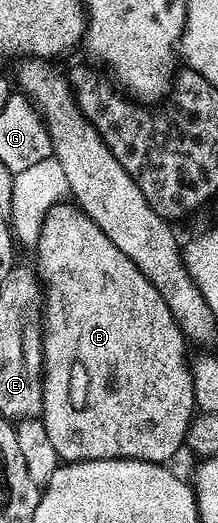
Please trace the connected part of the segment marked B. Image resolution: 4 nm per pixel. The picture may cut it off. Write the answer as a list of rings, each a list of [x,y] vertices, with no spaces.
[[[59,204],[59,205],[56,205],[56,206],[54,206],[54,207],[52,207],[52,208],[51,208],[51,209],[50,209],[50,210],[49,210],[49,211],[48,211],[48,212],[47,212],[47,213],[46,213],[46,219],[44,219],[44,221],[42,221],[42,231],[41,231],[41,232],[40,232],[40,236],[39,236],[39,237],[38,237],[38,245],[37,245],[37,247],[36,247],[36,253],[38,253],[38,262],[37,262],[37,261],[36,261],[36,273],[37,273],[37,275],[38,275],[38,277],[39,277],[39,279],[40,279],[40,281],[41,281],[41,283],[42,283],[42,288],[43,288],[43,291],[44,291],[44,305],[43,305],[43,307],[42,307],[42,316],[41,316],[41,319],[40,319],[40,321],[41,321],[41,323],[42,323],[42,413],[41,413],[41,415],[40,415],[40,421],[42,421],[42,423],[43,423],[43,424],[44,424],[44,428],[45,428],[45,429],[46,429],[46,431],[47,431],[47,432],[48,432],[48,440],[52,440],[52,448],[56,448],[56,452],[57,452],[57,453],[58,453],[58,457],[59,457],[59,459],[61,459],[61,461],[62,461],[62,462],[63,462],[63,463],[68,463],[68,462],[87,462],[87,461],[88,461],[88,460],[112,460],[112,459],[113,459],[113,458],[131,458],[131,459],[132,459],[132,460],[140,460],[140,461],[141,461],[141,462],[153,462],[153,463],[155,463],[155,464],[166,464],[166,463],[169,463],[169,462],[166,462],[166,461],[168,461],[168,460],[169,460],[169,458],[170,458],[170,457],[172,457],[172,456],[173,456],[173,454],[174,454],[174,453],[176,453],[176,452],[177,452],[177,450],[178,450],[178,449],[180,449],[180,448],[181,448],[181,449],[183,449],[183,446],[184,446],[184,443],[185,443],[185,440],[186,440],[186,433],[187,433],[187,432],[188,432],[188,428],[189,428],[189,427],[190,427],[190,424],[191,424],[191,422],[193,422],[193,421],[194,421],[194,419],[195,419],[195,417],[196,417],[196,407],[195,407],[195,404],[194,404],[194,371],[193,371],[193,369],[192,369],[192,362],[191,362],[191,359],[190,359],[190,358],[189,358],[189,357],[188,357],[188,358],[187,358],[187,359],[186,359],[186,346],[187,346],[187,347],[188,347],[188,339],[186,339],[186,337],[185,337],[185,336],[183,336],[183,335],[182,335],[182,329],[180,329],[180,327],[178,327],[178,326],[177,326],[177,324],[175,324],[175,323],[174,323],[174,317],[173,317],[173,316],[172,316],[172,312],[171,312],[171,311],[170,311],[170,309],[169,309],[169,308],[168,308],[168,304],[164,304],[164,296],[160,296],[160,292],[156,292],[156,288],[155,288],[155,287],[154,287],[154,286],[153,286],[153,285],[152,285],[152,284],[151,284],[151,283],[150,283],[150,281],[149,281],[149,280],[147,280],[147,278],[146,278],[146,277],[145,277],[145,276],[144,276],[144,272],[140,272],[140,268],[136,268],[136,264],[135,264],[135,263],[134,263],[134,262],[133,262],[133,261],[132,261],[132,260],[128,260],[128,256],[127,256],[127,255],[126,255],[126,254],[125,254],[125,253],[124,253],[124,252],[120,252],[120,248],[116,248],[116,244],[112,244],[112,240],[111,240],[111,239],[110,239],[110,238],[109,238],[109,237],[108,237],[108,236],[104,236],[104,232],[103,232],[103,231],[102,231],[102,229],[101,229],[101,228],[99,228],[99,227],[98,227],[98,226],[97,226],[97,225],[96,225],[96,224],[95,224],[95,223],[94,223],[94,222],[93,222],[93,220],[92,220],[92,219],[91,219],[91,218],[89,218],[89,217],[88,217],[88,216],[87,216],[87,215],[86,215],[86,213],[84,213],[84,212],[83,212],[83,210],[80,210],[80,209],[78,209],[78,207],[77,207],[77,206],[76,206],[76,205],[74,205],[74,204],[69,204],[69,206],[66,206],[66,205],[67,205],[67,204]]]

